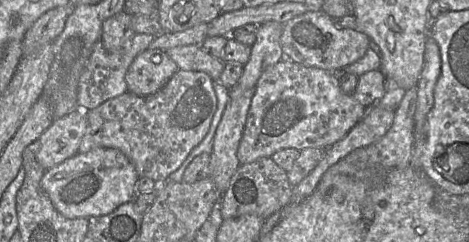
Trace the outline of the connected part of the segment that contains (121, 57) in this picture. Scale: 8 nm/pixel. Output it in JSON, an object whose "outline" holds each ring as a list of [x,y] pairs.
{"outline":[[[135,33],[131,41],[123,49],[116,52],[109,52],[104,47],[102,40],[96,42],[80,76],[77,97],[79,108],[84,111],[92,110],[108,99],[128,91],[125,81],[128,67],[139,53],[149,48],[155,38],[154,35]]]}

